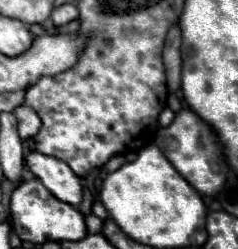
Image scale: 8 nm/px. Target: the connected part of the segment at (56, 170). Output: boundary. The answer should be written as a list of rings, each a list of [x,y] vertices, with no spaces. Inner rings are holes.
[[[31,151],[25,157],[25,163],[29,171],[45,183],[45,187],[61,201],[69,205],[79,205],[83,195],[81,195],[81,183],[79,177],[71,171],[71,167],[55,157],[43,155],[39,151]]]

